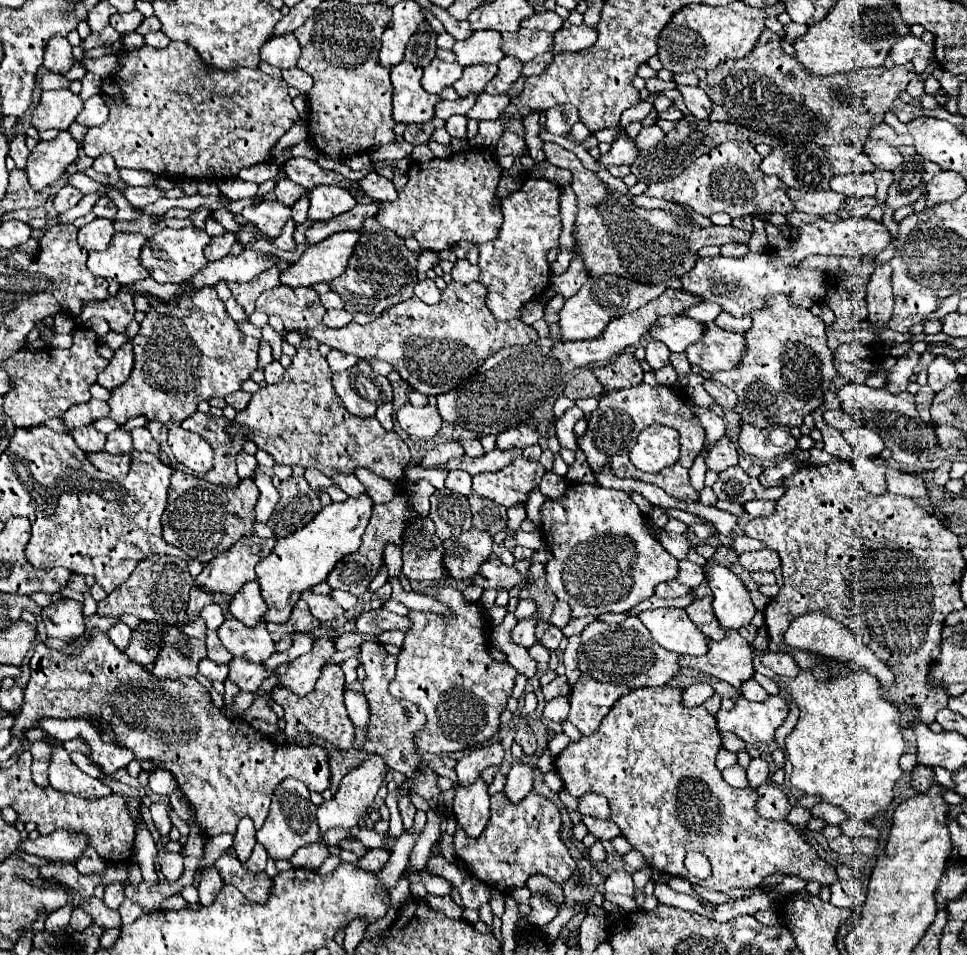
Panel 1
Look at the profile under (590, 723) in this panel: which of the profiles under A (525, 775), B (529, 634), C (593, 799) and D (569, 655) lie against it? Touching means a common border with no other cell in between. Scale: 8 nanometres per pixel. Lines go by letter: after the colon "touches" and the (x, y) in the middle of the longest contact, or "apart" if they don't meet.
A: apart
B: apart
C: apart
D: touches (575, 682)

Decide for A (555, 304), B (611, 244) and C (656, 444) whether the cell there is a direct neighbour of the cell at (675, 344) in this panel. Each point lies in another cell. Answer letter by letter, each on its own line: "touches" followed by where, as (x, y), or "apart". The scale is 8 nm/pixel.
A: apart
B: apart
C: apart

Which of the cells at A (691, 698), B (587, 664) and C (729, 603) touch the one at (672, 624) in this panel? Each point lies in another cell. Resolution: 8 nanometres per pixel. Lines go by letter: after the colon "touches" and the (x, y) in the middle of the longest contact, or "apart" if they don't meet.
A: apart
B: touches (655, 639)
C: apart

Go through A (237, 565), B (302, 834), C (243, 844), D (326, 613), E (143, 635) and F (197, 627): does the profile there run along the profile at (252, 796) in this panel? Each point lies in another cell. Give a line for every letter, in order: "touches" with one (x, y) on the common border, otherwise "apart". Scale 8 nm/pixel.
A: apart
B: touches (276, 787)
C: touches (244, 817)
D: apart
E: touches (135, 662)
F: apart

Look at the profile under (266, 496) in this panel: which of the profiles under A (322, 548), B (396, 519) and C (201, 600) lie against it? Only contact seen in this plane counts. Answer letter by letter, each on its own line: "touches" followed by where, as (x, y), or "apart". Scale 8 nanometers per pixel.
A: apart
B: apart
C: apart

